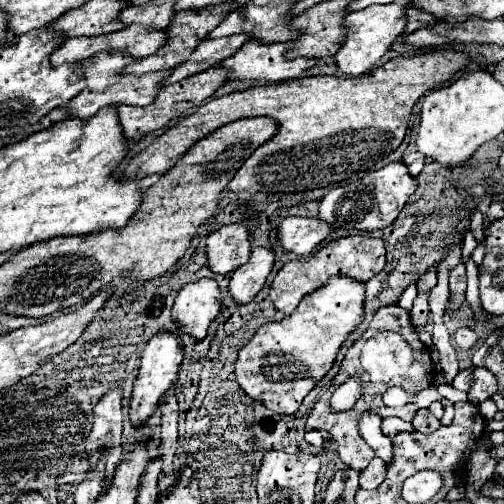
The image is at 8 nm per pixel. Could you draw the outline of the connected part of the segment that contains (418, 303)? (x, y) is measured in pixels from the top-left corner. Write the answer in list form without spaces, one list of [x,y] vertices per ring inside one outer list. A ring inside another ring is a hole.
[[[422,293],[422,295],[418,295],[414,299],[414,307],[410,311],[410,323],[412,323],[416,333],[420,329],[424,329],[424,325],[428,321],[428,313],[430,313],[430,309],[428,309],[428,293]]]

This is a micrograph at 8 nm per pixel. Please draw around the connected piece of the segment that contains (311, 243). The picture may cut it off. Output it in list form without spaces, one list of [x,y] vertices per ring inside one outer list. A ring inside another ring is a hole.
[[[286,217],[278,225],[278,241],[284,251],[296,255],[310,255],[312,249],[330,233],[330,225],[312,217]]]

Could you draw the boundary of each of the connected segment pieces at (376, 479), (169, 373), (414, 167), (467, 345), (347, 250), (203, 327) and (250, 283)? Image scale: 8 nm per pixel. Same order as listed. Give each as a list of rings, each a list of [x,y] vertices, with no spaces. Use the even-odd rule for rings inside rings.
[[[374,459],[362,473],[360,473],[360,487],[362,489],[376,489],[386,477],[386,463],[382,459]]]
[[[158,333],[156,337],[152,337],[146,343],[142,359],[140,359],[138,377],[134,381],[132,399],[130,399],[130,421],[132,421],[132,427],[142,427],[156,413],[160,397],[176,383],[180,363],[182,363],[182,341],[180,341],[178,335],[174,335],[174,333]]]
[[[410,143],[410,145],[408,145],[408,149],[406,149],[406,153],[404,153],[404,159],[402,159],[402,161],[406,163],[406,167],[408,167],[408,171],[410,171],[410,175],[412,175],[412,177],[416,177],[416,175],[422,171],[424,163],[426,163],[424,155],[420,155],[420,153],[416,151],[416,145],[414,145],[414,143]]]
[[[458,329],[454,341],[456,341],[456,347],[460,347],[462,351],[470,351],[478,343],[478,335],[472,329]]]
[[[362,235],[334,239],[334,241],[326,243],[322,249],[318,249],[308,261],[286,263],[272,281],[270,301],[274,303],[274,307],[278,311],[288,315],[298,307],[298,303],[304,295],[308,295],[308,293],[316,291],[318,287],[322,287],[324,283],[328,283],[328,279],[332,275],[352,275],[354,279],[362,279],[366,283],[368,277],[372,279],[376,273],[380,273],[384,269],[384,265],[386,265],[386,249],[384,249],[382,239],[372,239],[372,237],[362,237]]]
[[[214,279],[188,283],[176,295],[172,319],[184,333],[192,335],[196,341],[202,341],[208,333],[210,323],[220,313],[220,299],[220,289]]]
[[[264,247],[252,249],[250,261],[238,267],[230,277],[228,293],[232,295],[236,305],[246,305],[256,297],[256,293],[264,287],[272,267],[274,267],[274,251]]]

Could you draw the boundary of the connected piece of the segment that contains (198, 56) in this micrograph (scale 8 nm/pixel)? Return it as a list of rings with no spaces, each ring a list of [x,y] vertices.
[[[240,33],[240,35],[228,35],[228,37],[220,37],[220,39],[202,41],[186,63],[172,69],[172,75],[164,81],[164,85],[174,85],[182,79],[192,77],[194,73],[202,73],[210,67],[216,67],[218,63],[222,63],[224,59],[234,55],[250,39],[252,39],[252,35]]]

